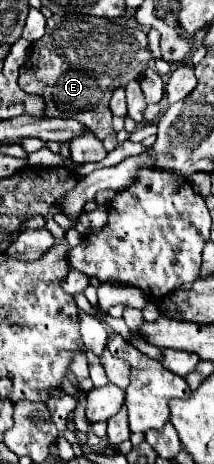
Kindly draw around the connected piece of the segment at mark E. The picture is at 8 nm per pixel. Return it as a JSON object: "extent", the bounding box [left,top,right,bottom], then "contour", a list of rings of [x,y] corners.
{"extent":[19,16,153,140],"contour":[[[51,16],[47,20],[47,32],[41,40],[33,42],[31,46],[31,58],[21,68],[19,74],[19,86],[29,94],[39,94],[47,102],[47,116],[61,116],[61,118],[73,118],[87,126],[99,140],[113,134],[111,126],[111,112],[109,112],[109,94],[125,86],[131,78],[137,78],[153,58],[149,50],[147,34],[139,28],[127,28],[121,26],[109,18],[93,18],[93,16],[79,16],[79,18],[63,18],[63,16]]]}

